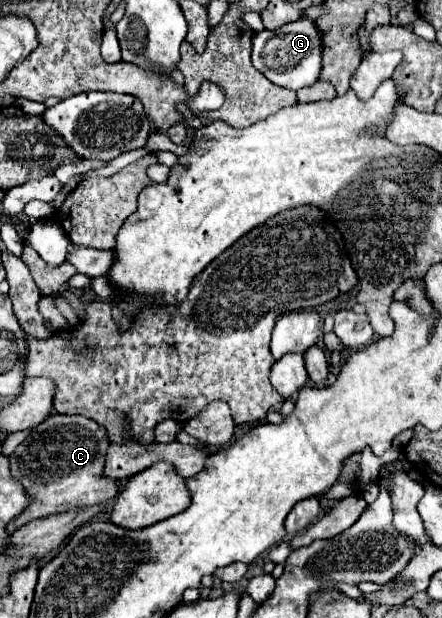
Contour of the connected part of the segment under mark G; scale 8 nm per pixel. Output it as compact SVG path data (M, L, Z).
M301 17L295 23L287 23L283 27L279 27L277 31L269 31L263 29L259 33L253 35L253 65L257 71L261 71L271 83L291 89L291 91L299 91L303 87L313 85L319 79L321 67L323 67L323 33L321 29L315 25L315 19L309 17Z

